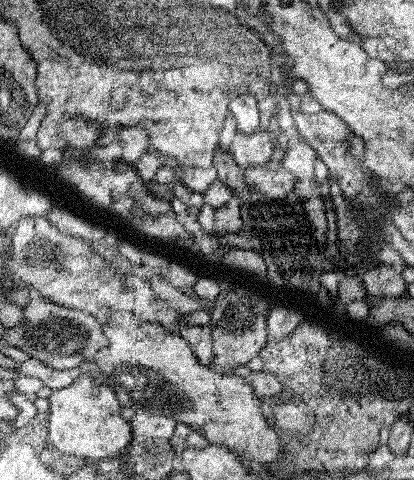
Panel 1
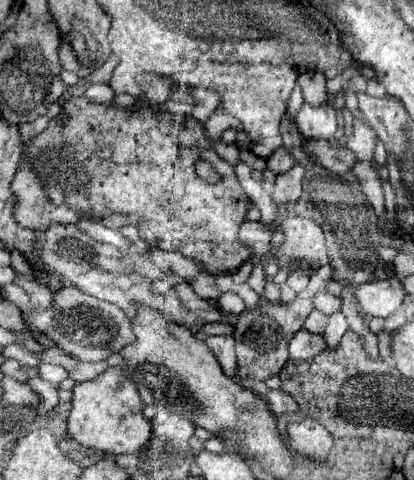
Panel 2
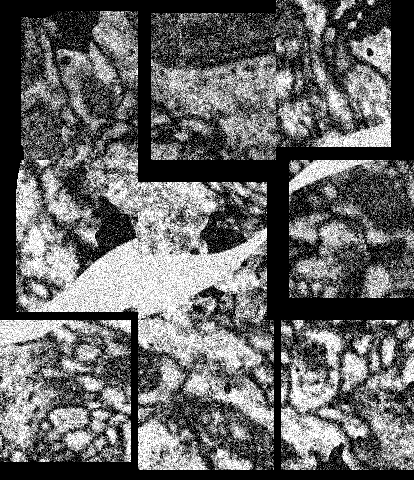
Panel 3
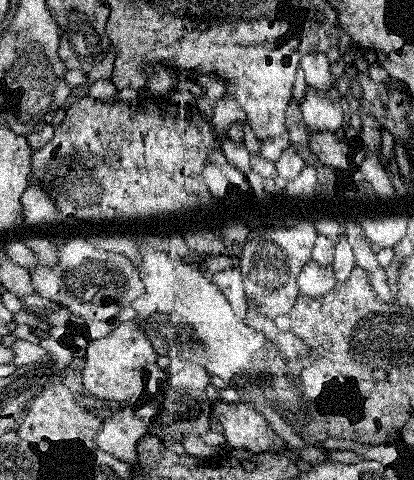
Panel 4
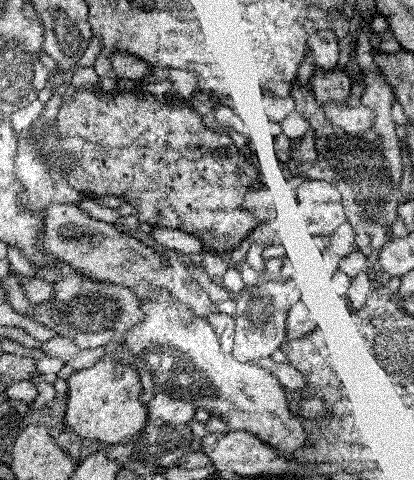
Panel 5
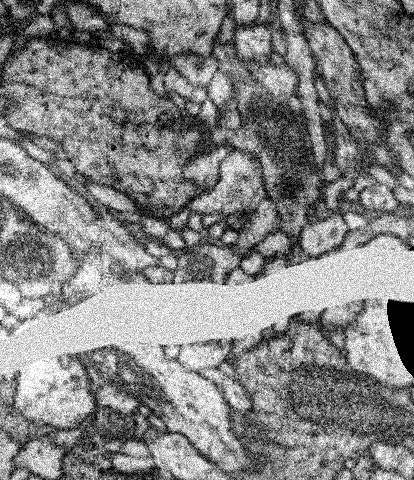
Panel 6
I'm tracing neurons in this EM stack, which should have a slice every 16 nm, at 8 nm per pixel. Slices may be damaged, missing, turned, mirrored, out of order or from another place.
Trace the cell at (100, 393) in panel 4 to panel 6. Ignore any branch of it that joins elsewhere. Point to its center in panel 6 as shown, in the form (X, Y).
(54, 395)

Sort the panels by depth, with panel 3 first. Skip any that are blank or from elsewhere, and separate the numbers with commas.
3, 6, 5, 1, 2, 4

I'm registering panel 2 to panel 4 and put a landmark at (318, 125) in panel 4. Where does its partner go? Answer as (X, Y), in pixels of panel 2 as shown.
(311, 131)

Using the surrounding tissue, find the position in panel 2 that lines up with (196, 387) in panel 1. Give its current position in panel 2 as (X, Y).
(217, 395)

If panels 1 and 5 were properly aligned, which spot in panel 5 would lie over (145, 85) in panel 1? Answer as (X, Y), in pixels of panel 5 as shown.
(193, 33)

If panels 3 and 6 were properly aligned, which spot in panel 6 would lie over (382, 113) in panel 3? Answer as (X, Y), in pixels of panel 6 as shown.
(344, 83)

